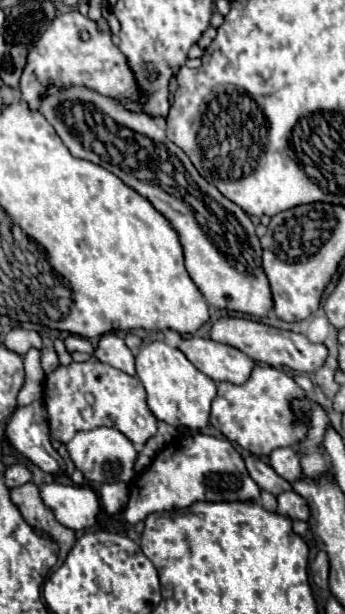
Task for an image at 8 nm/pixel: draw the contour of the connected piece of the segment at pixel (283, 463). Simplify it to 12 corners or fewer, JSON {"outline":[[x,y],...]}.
{"outline":[[279,447],[269,465],[289,483],[305,479],[295,447]]}

